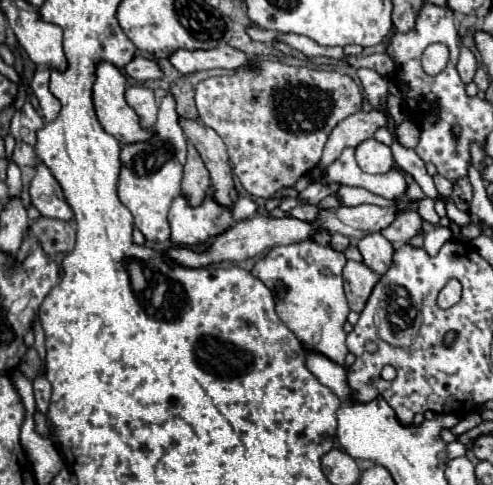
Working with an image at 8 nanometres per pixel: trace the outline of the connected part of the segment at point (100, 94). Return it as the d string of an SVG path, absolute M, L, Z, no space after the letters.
M98 62L96 64L96 80L94 80L94 86L92 86L94 110L96 110L96 116L98 116L98 120L102 124L102 128L108 134L112 134L120 144L142 142L142 140L148 140L152 136L152 132L148 132L148 130L144 130L140 126L136 112L126 104L126 98L124 98L126 86L128 86L126 76L114 64L110 64L110 62Z

